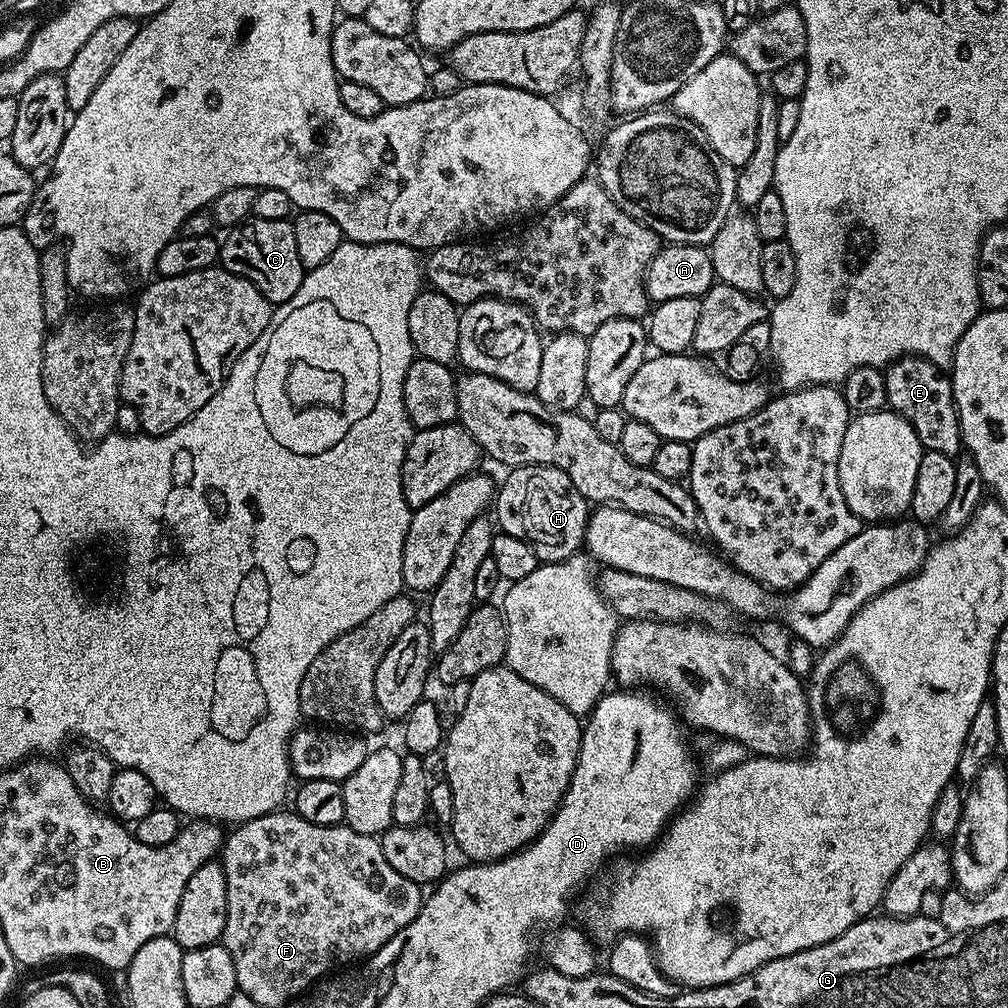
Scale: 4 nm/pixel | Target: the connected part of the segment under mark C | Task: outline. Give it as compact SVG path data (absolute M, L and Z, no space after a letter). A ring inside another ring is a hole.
M249 218L227 233L220 244L219 263L227 272L245 276L266 297L268 303L279 306L294 298L302 286L306 269L298 256L293 225L288 220L257 220Z

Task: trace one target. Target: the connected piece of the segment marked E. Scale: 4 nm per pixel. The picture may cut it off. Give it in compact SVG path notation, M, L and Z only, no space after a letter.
M901 356L887 365L884 381L887 407L908 420L924 450L941 452L953 458L961 455L960 423L952 382L941 368L921 356Z

